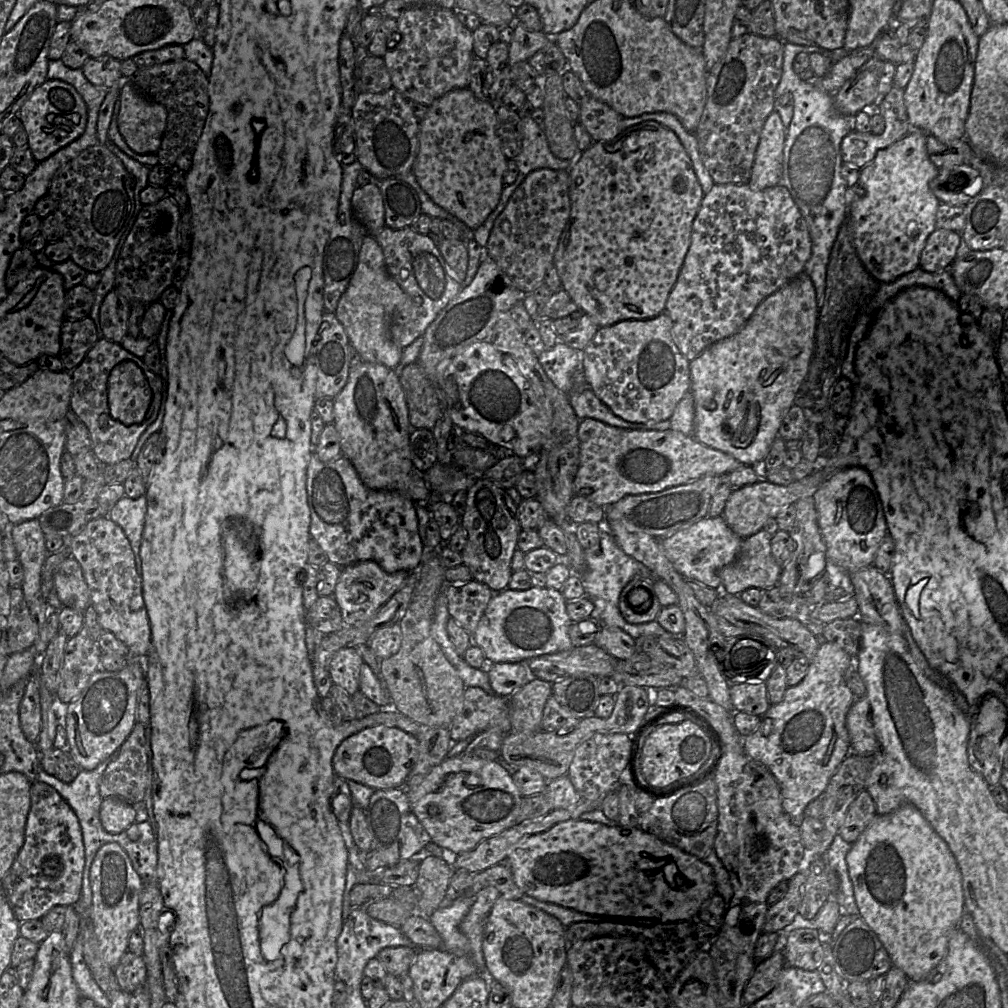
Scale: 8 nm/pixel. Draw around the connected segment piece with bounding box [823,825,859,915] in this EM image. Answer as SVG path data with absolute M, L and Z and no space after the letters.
M839 825L839 833L830 838L828 852L823 855L823 857L827 857L827 862L833 866L833 872L836 873L841 894L846 902L848 915L859 915L850 876L850 855L852 846L853 845L847 842L841 835Z

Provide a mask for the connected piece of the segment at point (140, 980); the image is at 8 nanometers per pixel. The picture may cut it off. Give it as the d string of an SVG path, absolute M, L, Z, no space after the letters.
M126 951L114 968L118 987L132 993L146 985L146 966L142 955Z

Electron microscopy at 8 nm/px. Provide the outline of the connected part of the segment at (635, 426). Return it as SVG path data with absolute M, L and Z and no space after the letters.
M590 388L574 390L568 395L570 404L580 420L591 418L610 426L640 431L664 431L671 427L670 420L661 422L648 421L646 423L627 422L614 415L610 409L597 398Z

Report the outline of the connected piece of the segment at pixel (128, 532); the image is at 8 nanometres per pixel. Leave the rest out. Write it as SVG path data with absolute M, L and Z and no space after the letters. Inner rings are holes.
M142 495L132 499L123 496L108 512L108 517L118 524L130 541L138 574L142 573L140 546L147 512L147 498Z

